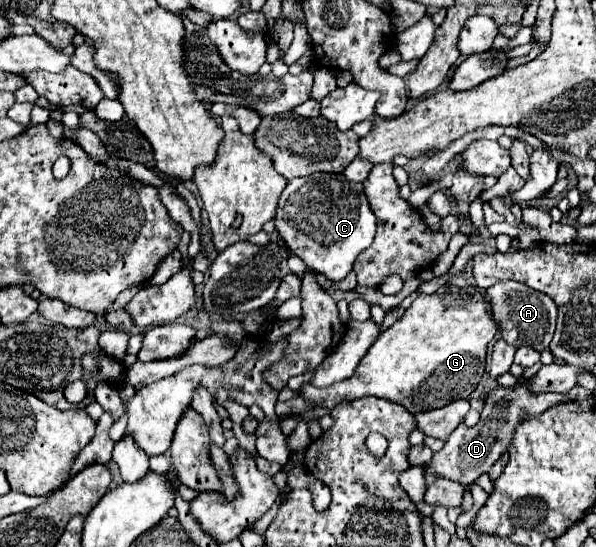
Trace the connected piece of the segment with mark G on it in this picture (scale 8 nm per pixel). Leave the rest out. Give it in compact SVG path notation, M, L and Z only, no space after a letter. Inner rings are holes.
M449 281L433 295L419 295L411 303L411 307L403 313L403 317L399 321L395 321L395 325L391 325L385 333L379 335L379 339L371 345L367 355L361 359L353 377L349 377L341 383L333 383L327 389L317 389L311 383L307 383L307 385L303 385L301 395L307 401L313 401L315 405L321 405L327 409L333 409L341 401L355 401L355 399L361 399L367 395L399 403L409 413L445 407L453 399L467 399L475 391L479 379L485 373L487 345L493 341L497 329L499 329L499 325L495 323L495 319L491 315L491 307L485 299L485 293L471 283Z

